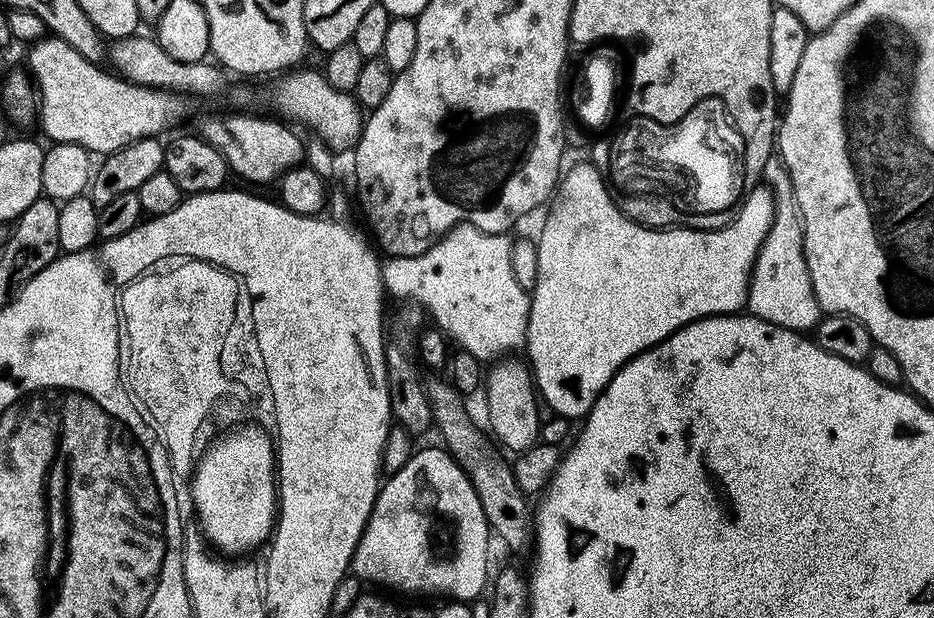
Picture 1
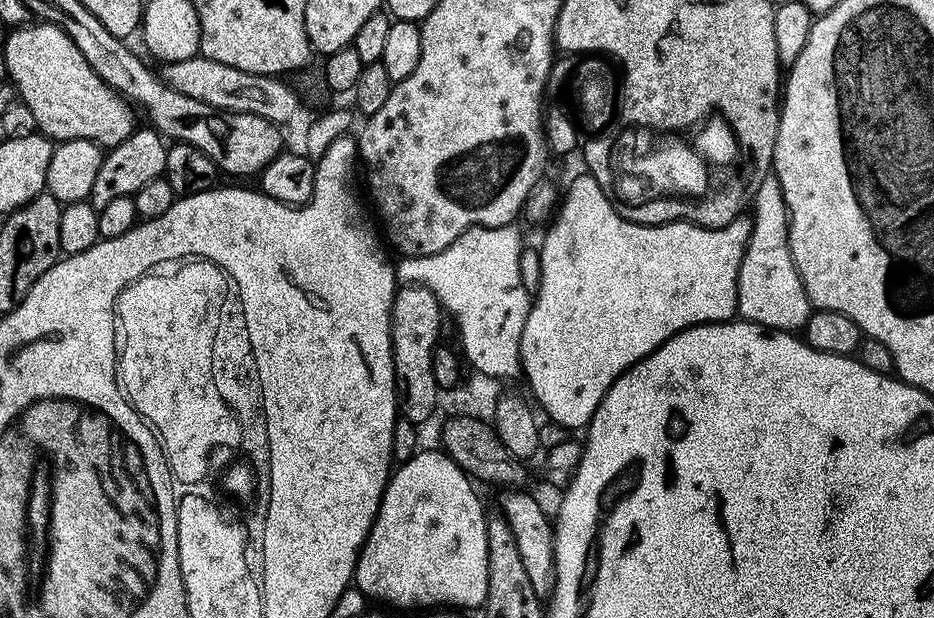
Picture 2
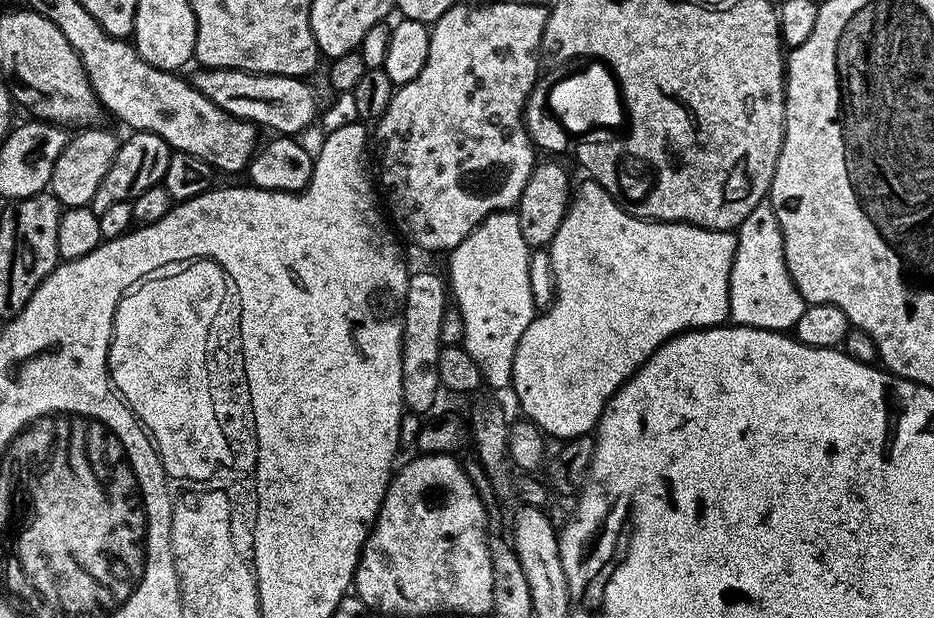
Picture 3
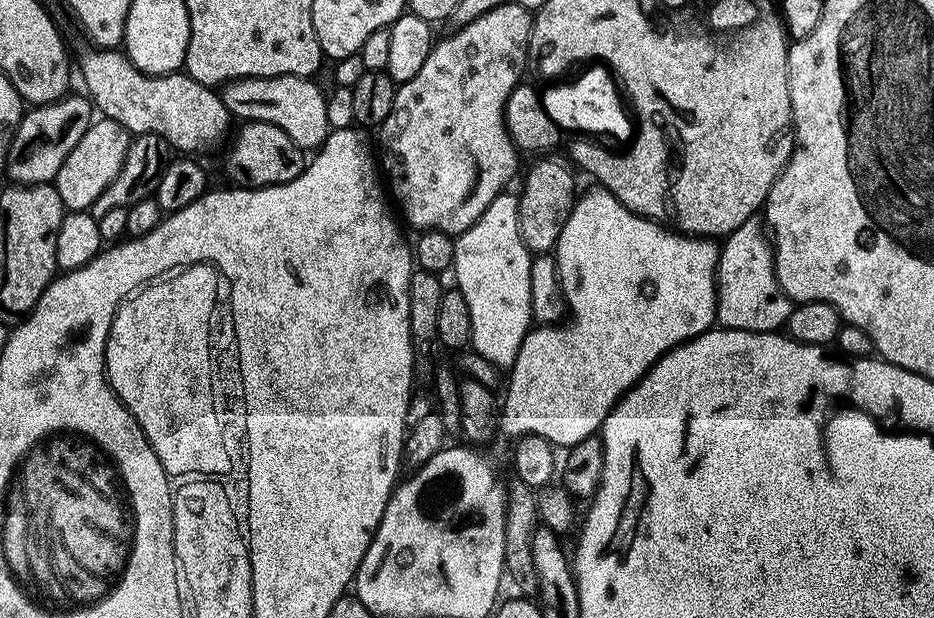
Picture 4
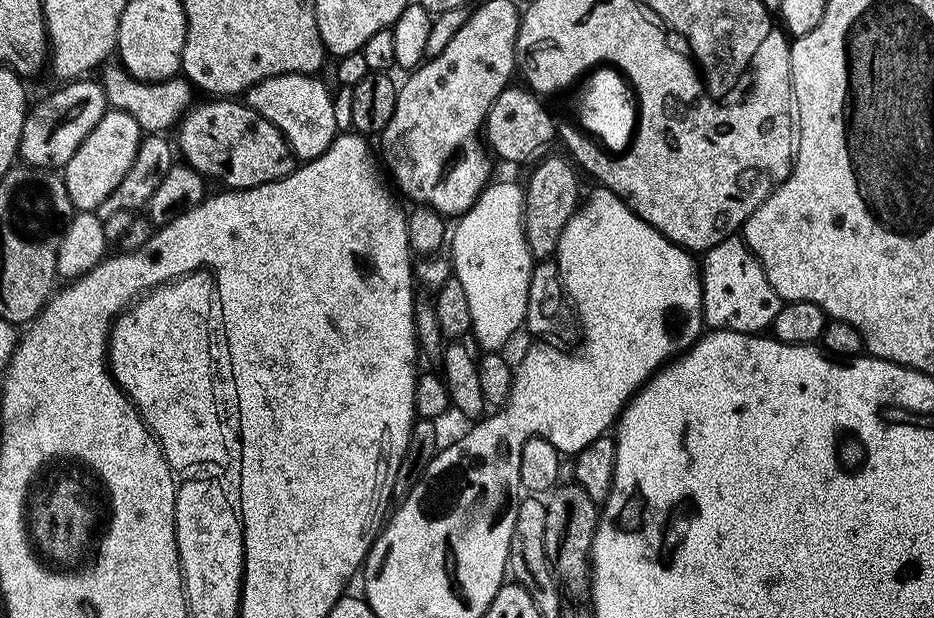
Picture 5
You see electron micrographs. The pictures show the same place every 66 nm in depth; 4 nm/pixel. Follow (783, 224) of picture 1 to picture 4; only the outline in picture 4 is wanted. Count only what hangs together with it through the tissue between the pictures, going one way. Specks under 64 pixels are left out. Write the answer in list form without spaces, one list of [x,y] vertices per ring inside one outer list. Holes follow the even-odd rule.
[[[753,218],[723,241],[716,262],[716,324],[747,332],[775,332],[788,323],[793,301],[780,288],[776,277],[774,252],[764,241],[765,229]]]

